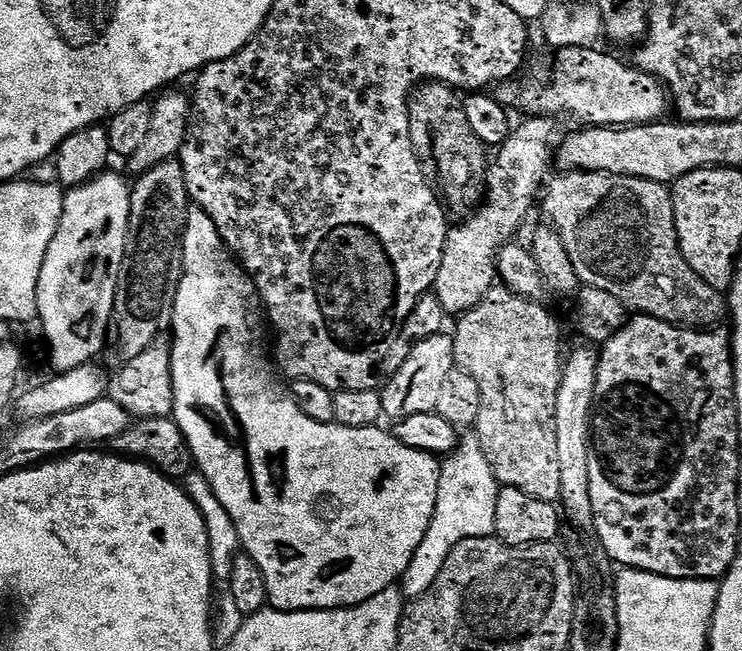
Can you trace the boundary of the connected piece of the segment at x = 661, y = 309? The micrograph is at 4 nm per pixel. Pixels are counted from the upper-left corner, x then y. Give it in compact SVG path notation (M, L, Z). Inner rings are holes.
M564 172L554 180L547 185L548 193L546 188L542 196L544 212L552 219L551 227L566 242L566 252L570 254L570 262L574 262L581 285L614 295L633 313L682 324L685 328L707 330L719 325L723 316L725 319L725 293L702 282L682 254L669 185L609 172Z

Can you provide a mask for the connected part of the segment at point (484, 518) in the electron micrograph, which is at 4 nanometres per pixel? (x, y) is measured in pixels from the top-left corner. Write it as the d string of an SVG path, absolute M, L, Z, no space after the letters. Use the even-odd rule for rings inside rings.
M464 434L459 437L453 452L443 457L438 478L438 502L434 506L434 518L422 546L414 550L414 558L402 577L402 591L405 597L415 598L426 594L434 586L434 578L442 574L450 550L466 538L482 538L495 533L494 509L498 507L498 494L502 485L496 480L490 462L482 450L482 442L475 434Z

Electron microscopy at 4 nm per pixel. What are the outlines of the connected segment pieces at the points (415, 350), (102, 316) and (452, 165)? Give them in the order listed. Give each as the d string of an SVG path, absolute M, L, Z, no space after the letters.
M437 334L418 342L412 348L410 358L402 362L402 366L393 376L387 377L388 385L382 388L382 410L389 421L395 422L402 418L410 418L410 414L426 414L435 412L438 397L446 378L457 367L454 339L451 335Z
M105 171L65 195L60 224L42 262L36 314L38 324L44 327L57 373L93 363L99 357L96 355L105 351L108 342L132 197L129 181L112 171Z
M441 80L423 81L413 88L408 98L408 117L412 142L420 142L420 128L426 136L426 152L431 166L428 165L424 173L426 182L453 217L471 216L484 199L490 152L466 119L464 96Z

